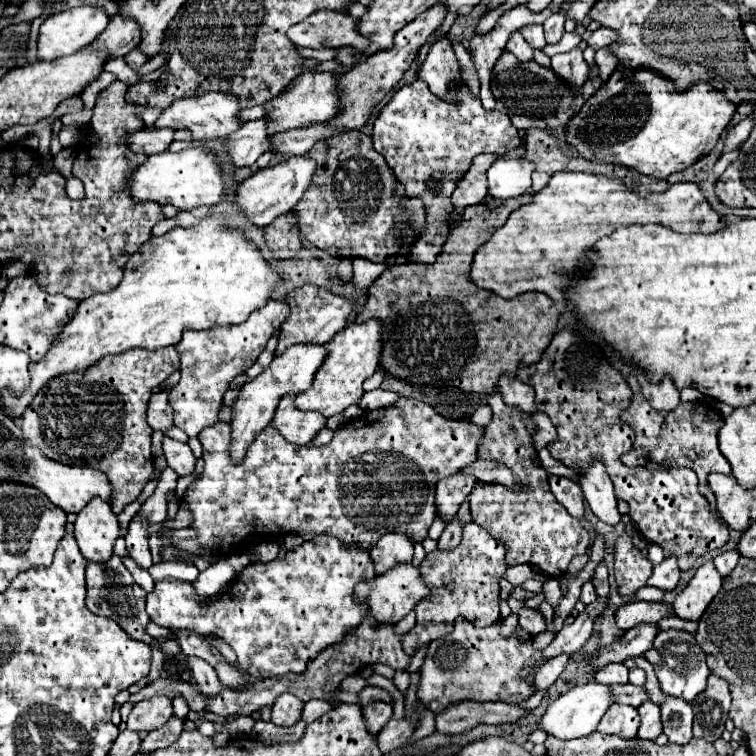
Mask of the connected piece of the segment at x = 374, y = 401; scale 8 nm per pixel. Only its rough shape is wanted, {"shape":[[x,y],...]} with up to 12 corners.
{"shape":[[382,389],[364,393],[356,405],[360,409],[380,409],[394,405],[398,393]]}

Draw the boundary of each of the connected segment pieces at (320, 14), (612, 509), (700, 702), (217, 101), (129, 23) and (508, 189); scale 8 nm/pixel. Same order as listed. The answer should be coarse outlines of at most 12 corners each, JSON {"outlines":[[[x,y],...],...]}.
{"outlines":[[[316,11],[292,25],[294,45],[324,49],[368,47],[356,19],[338,11]],[[600,461],[580,479],[592,513],[616,525],[612,481]],[[716,675],[692,701],[694,737],[714,743],[730,709],[728,683]],[[238,97],[180,99],[156,127],[192,129],[194,141],[224,139],[242,123]],[[114,15],[88,49],[116,59],[136,49],[140,27]],[[498,159],[488,169],[494,199],[512,199],[532,187],[534,163]]]}

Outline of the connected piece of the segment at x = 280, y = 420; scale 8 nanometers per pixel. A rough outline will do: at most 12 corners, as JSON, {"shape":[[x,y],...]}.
{"shape":[[286,395],[272,427],[292,445],[308,445],[326,427],[316,411]]}

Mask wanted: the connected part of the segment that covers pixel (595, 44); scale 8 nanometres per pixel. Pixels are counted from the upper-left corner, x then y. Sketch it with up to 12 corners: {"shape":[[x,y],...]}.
{"shape":[[600,27],[586,43],[594,51],[610,45],[616,31]]}

